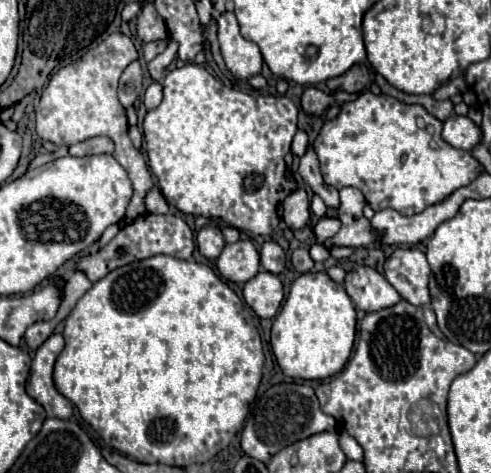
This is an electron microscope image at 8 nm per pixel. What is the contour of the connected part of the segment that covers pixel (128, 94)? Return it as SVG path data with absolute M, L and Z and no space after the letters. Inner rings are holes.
M130 62L122 76L120 76L120 86L118 86L118 98L124 108L130 108L134 100L142 92L142 68L138 62Z

